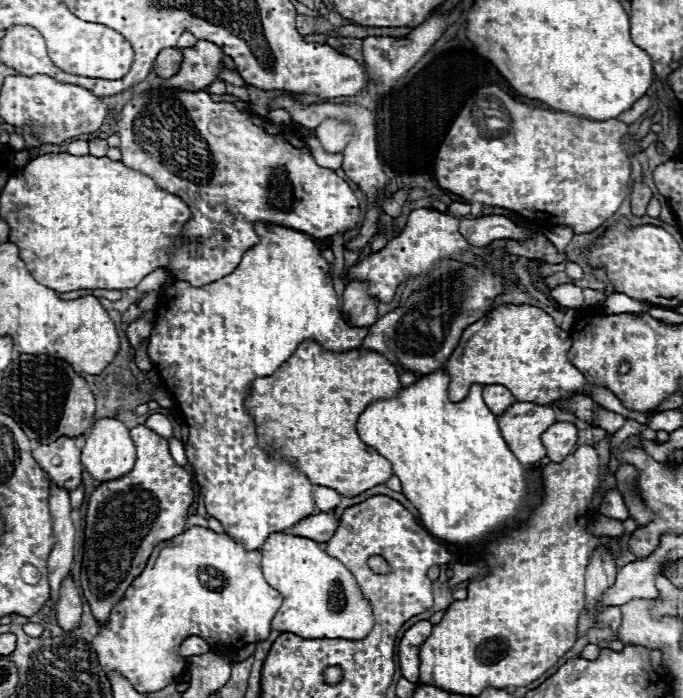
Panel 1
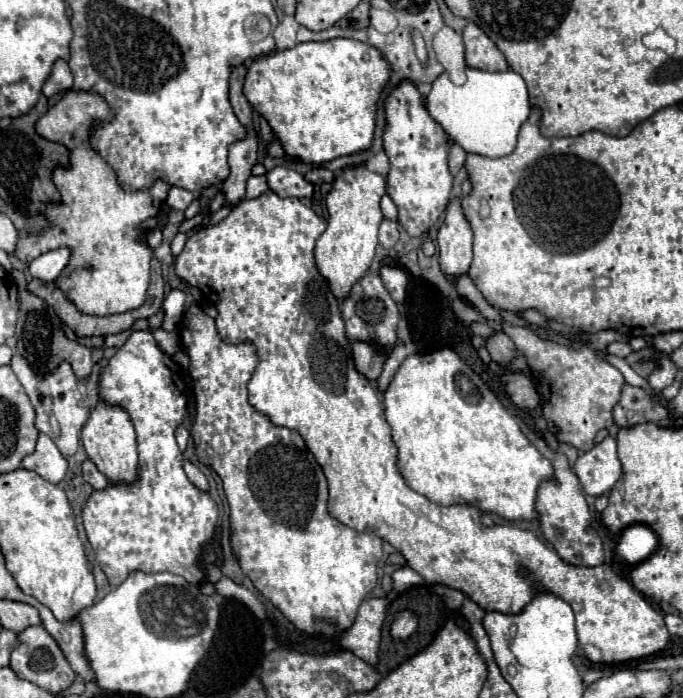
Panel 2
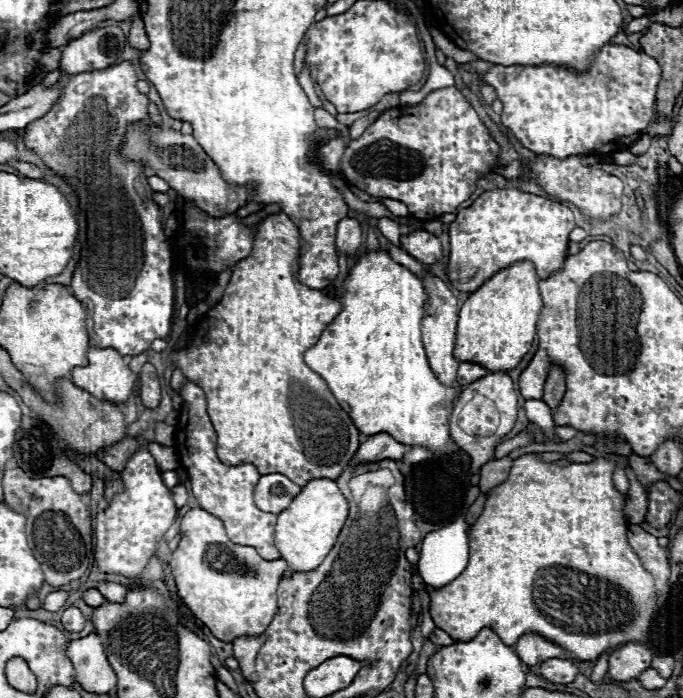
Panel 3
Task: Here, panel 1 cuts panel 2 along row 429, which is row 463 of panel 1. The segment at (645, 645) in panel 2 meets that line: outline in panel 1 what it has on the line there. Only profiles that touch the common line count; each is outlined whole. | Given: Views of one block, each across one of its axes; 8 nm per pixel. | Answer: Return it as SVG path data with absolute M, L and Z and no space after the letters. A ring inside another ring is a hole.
M304 340L294 356L288 358L272 376L260 376L252 380L244 406L254 420L260 448L266 450L272 458L288 460L294 468L306 474L312 484L336 488L336 492L342 496L358 496L372 486L384 484L392 476L392 464L358 438L358 416L368 404L382 398L392 398L400 388L402 384L394 364L378 352L368 352L362 348L330 352L312 340Z

